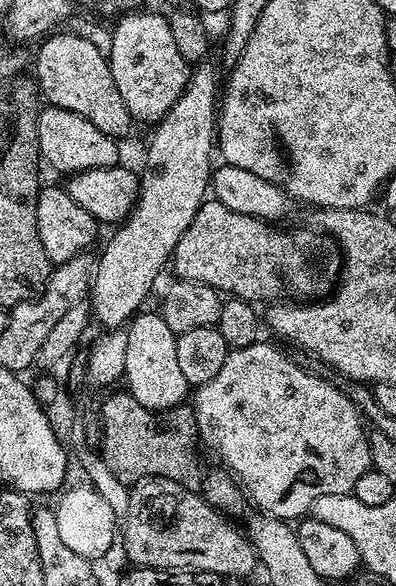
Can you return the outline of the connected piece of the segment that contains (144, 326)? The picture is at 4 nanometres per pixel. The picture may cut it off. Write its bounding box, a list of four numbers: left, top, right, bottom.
[124,311,192,409]

